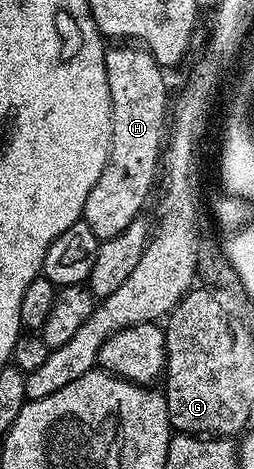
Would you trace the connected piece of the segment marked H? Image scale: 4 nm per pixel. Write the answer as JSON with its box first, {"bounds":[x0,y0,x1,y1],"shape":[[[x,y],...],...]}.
{"bounds":[82,45,169,241],"shape":[[[111,45],[106,48],[105,73],[111,102],[111,144],[109,157],[97,185],[85,197],[82,222],[93,229],[101,241],[117,237],[140,216],[151,185],[161,169],[161,150],[165,145],[165,122],[169,117],[164,68],[142,45]]]}

